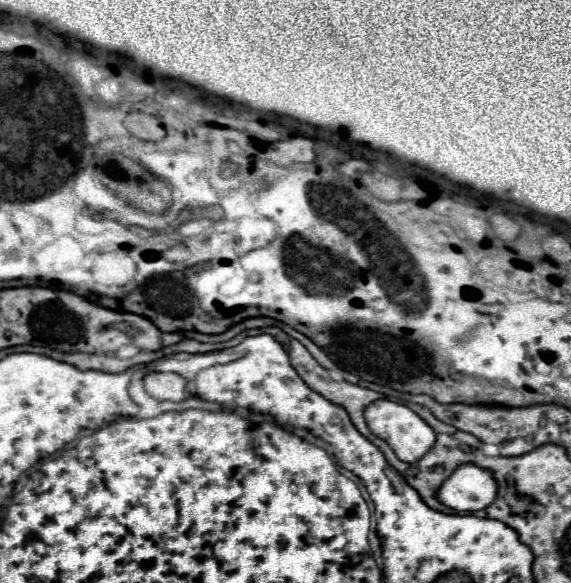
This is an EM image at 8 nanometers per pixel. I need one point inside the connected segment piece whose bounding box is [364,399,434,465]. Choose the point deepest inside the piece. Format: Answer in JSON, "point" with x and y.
{"point":[406,433]}

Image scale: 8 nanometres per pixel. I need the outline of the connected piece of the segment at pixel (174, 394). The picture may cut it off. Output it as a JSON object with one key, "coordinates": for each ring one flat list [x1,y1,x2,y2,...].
{"coordinates":[[152,373,145,378,143,394,150,393,158,401,184,401,192,393,187,388,186,379,178,373]]}

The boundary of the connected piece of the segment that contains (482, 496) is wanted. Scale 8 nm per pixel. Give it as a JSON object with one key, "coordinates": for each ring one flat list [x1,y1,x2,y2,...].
{"coordinates":[[464,465,438,487,436,497,454,511,478,511,494,501,496,481,490,471,476,465]]}

